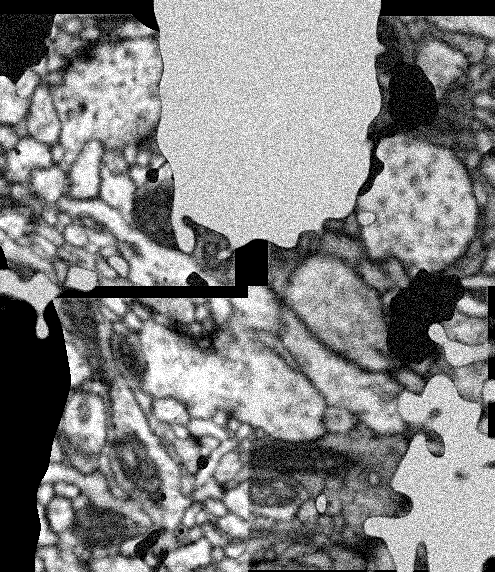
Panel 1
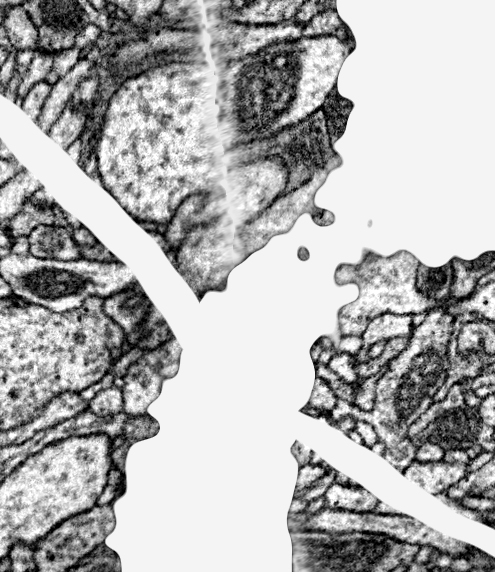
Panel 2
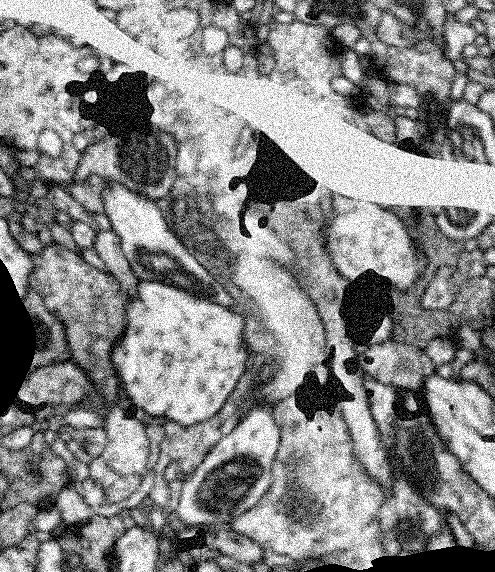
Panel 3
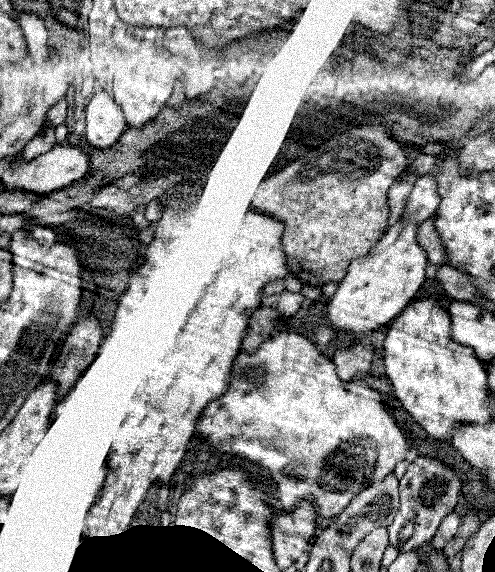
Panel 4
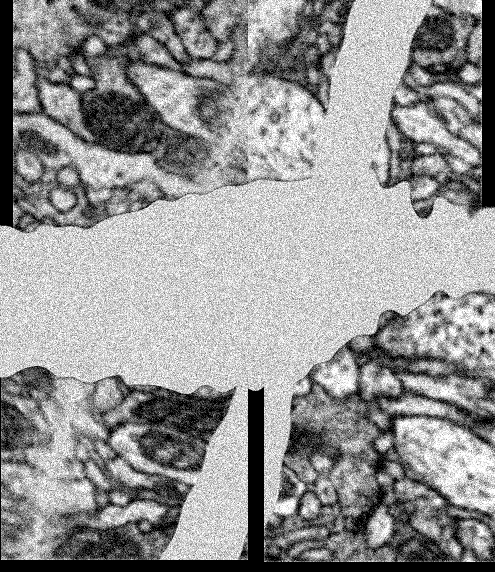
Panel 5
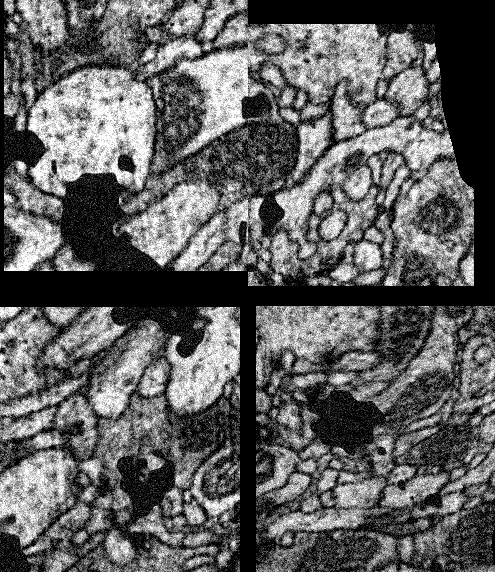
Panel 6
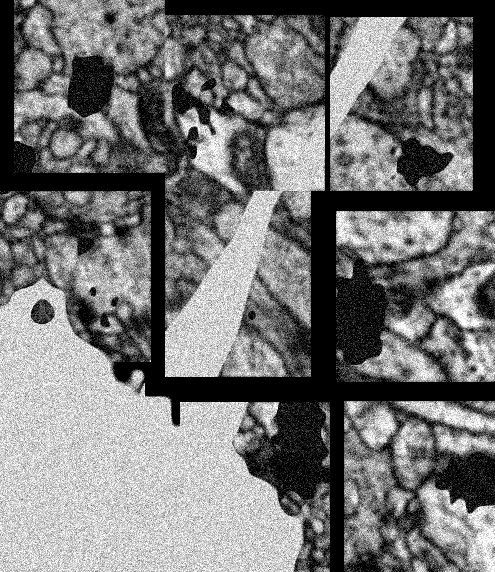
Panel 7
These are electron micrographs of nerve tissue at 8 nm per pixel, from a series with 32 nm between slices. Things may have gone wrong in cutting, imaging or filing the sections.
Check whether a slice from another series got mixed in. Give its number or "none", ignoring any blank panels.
4

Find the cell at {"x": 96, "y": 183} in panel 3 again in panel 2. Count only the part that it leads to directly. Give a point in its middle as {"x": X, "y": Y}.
{"x": 331, "y": 22}

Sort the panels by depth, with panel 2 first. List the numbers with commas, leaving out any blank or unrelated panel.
2, 1, 5, 6, 7, 3

